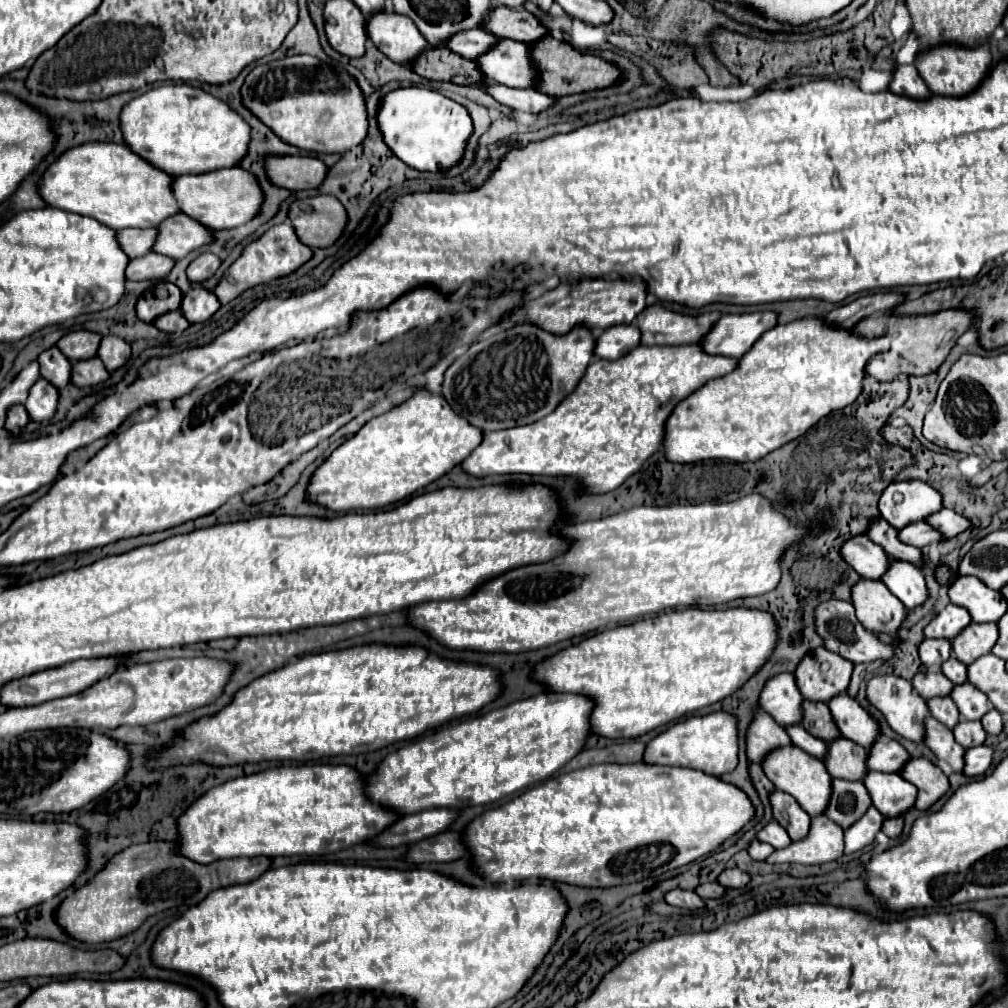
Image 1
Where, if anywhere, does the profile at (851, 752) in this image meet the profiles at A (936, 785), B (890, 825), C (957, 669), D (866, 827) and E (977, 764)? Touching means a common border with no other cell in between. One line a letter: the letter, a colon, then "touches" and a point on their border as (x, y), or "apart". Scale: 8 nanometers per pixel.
A: apart
B: apart
C: apart
D: apart
E: apart

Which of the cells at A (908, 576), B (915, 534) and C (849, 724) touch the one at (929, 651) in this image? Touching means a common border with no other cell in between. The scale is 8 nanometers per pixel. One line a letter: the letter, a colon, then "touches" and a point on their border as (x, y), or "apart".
A: apart
B: apart
C: apart

